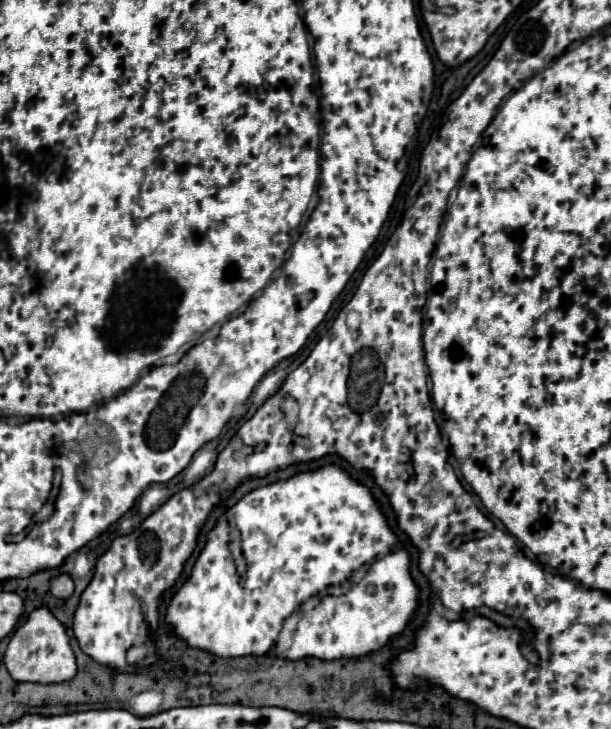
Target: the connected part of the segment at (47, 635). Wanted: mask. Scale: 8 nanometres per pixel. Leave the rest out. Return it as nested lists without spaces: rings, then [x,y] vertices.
[[[35,609],[29,619],[13,633],[5,653],[5,667],[19,683],[65,683],[77,675],[77,661],[69,645],[69,637],[51,611]]]

